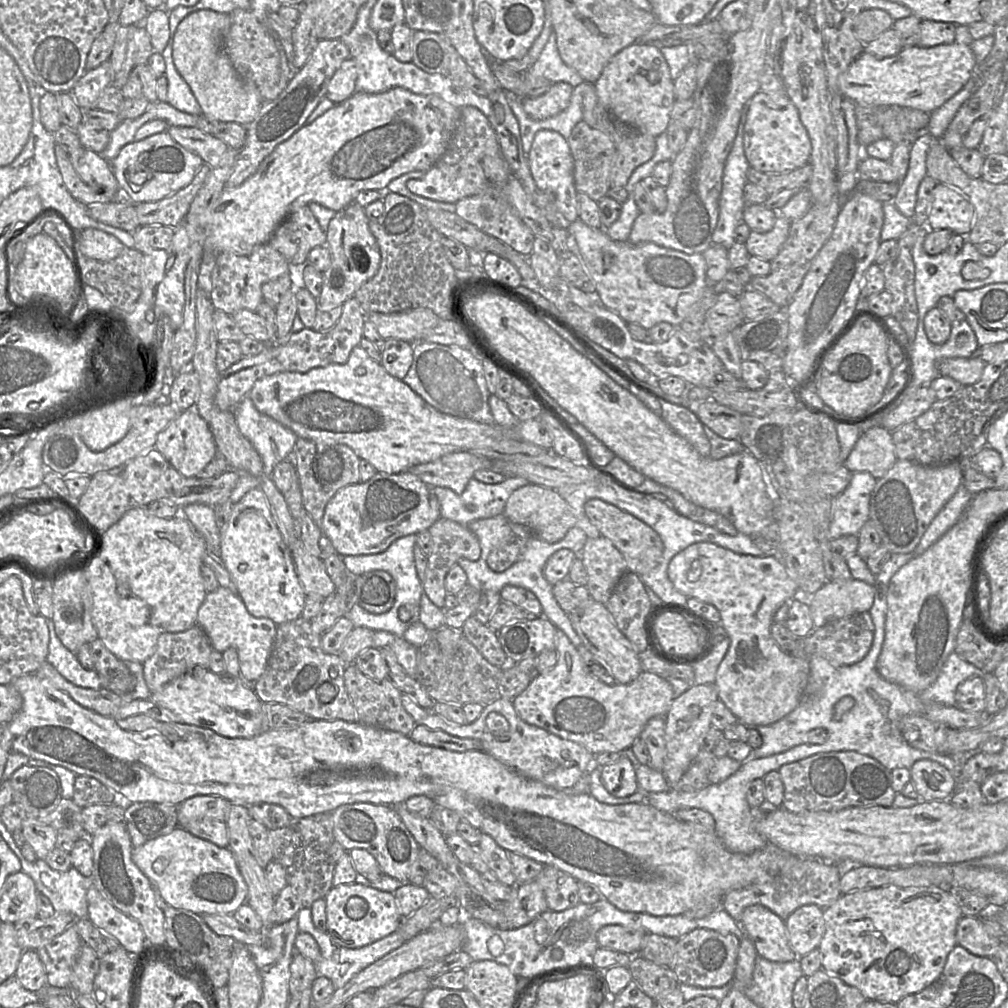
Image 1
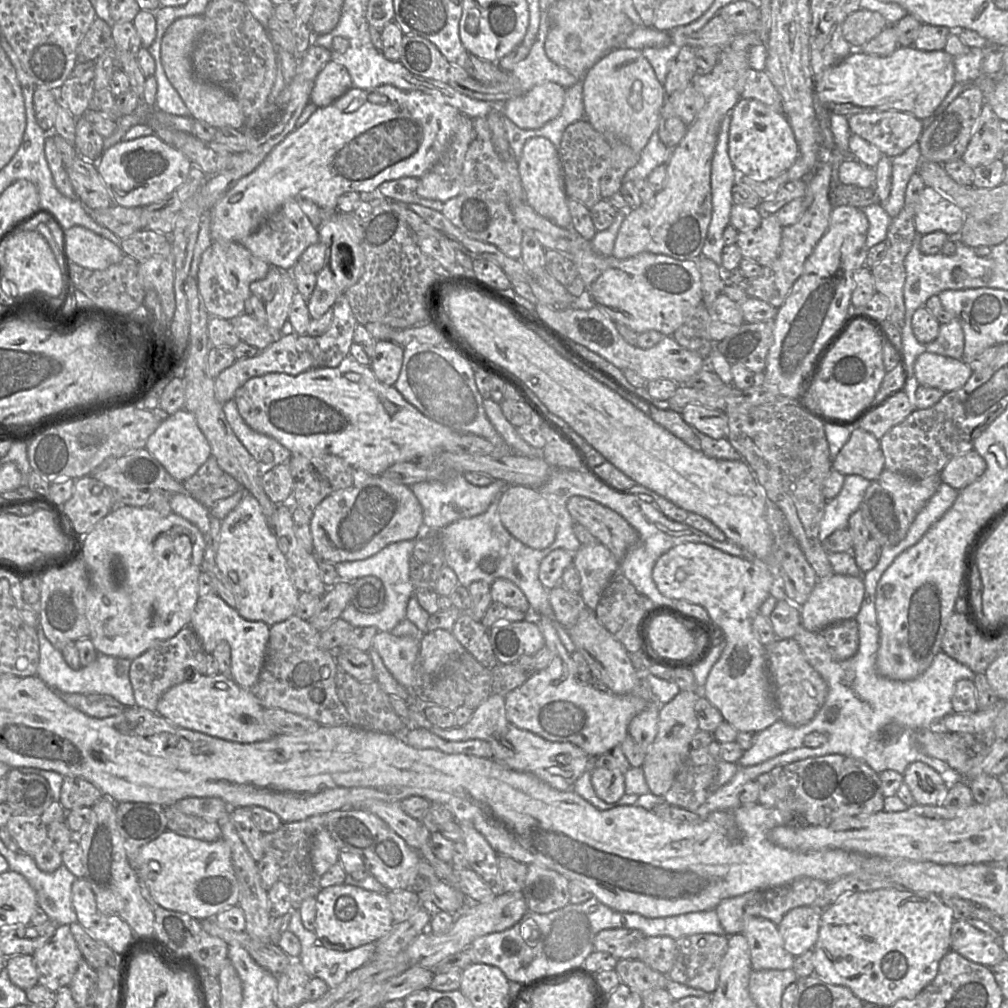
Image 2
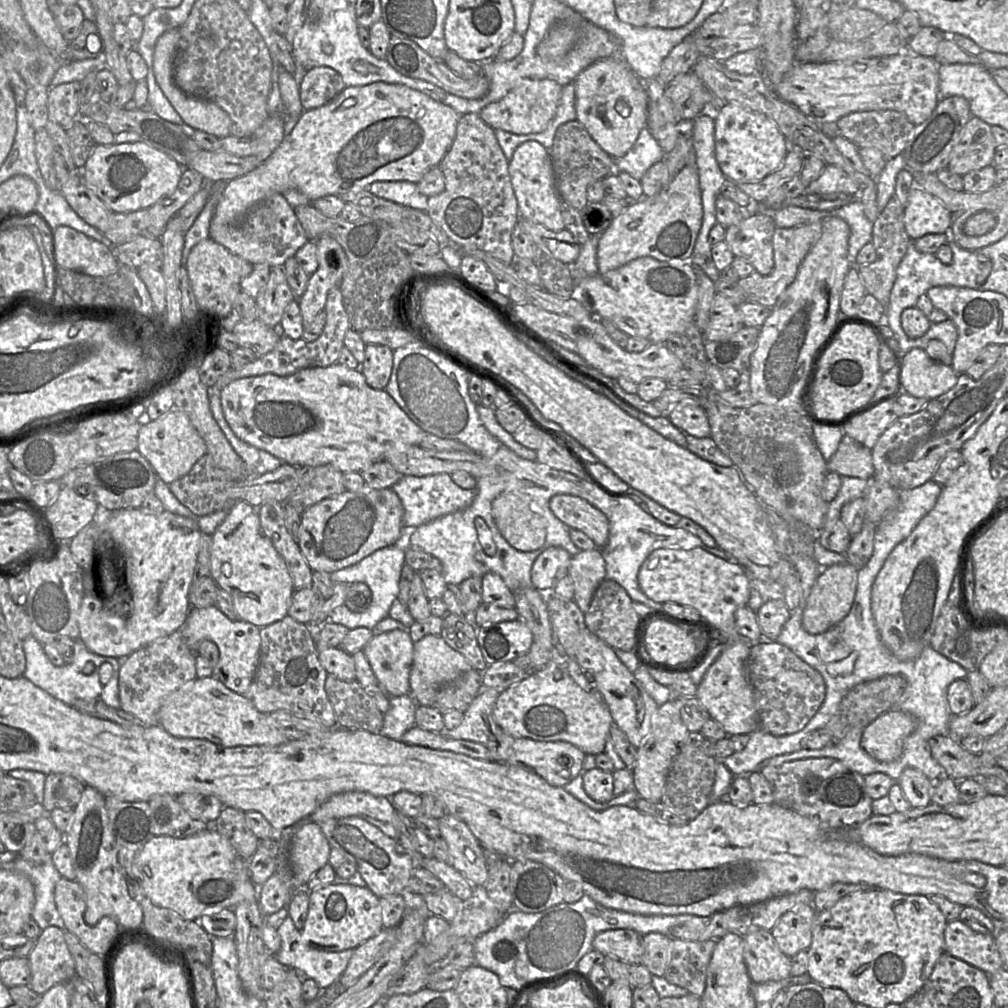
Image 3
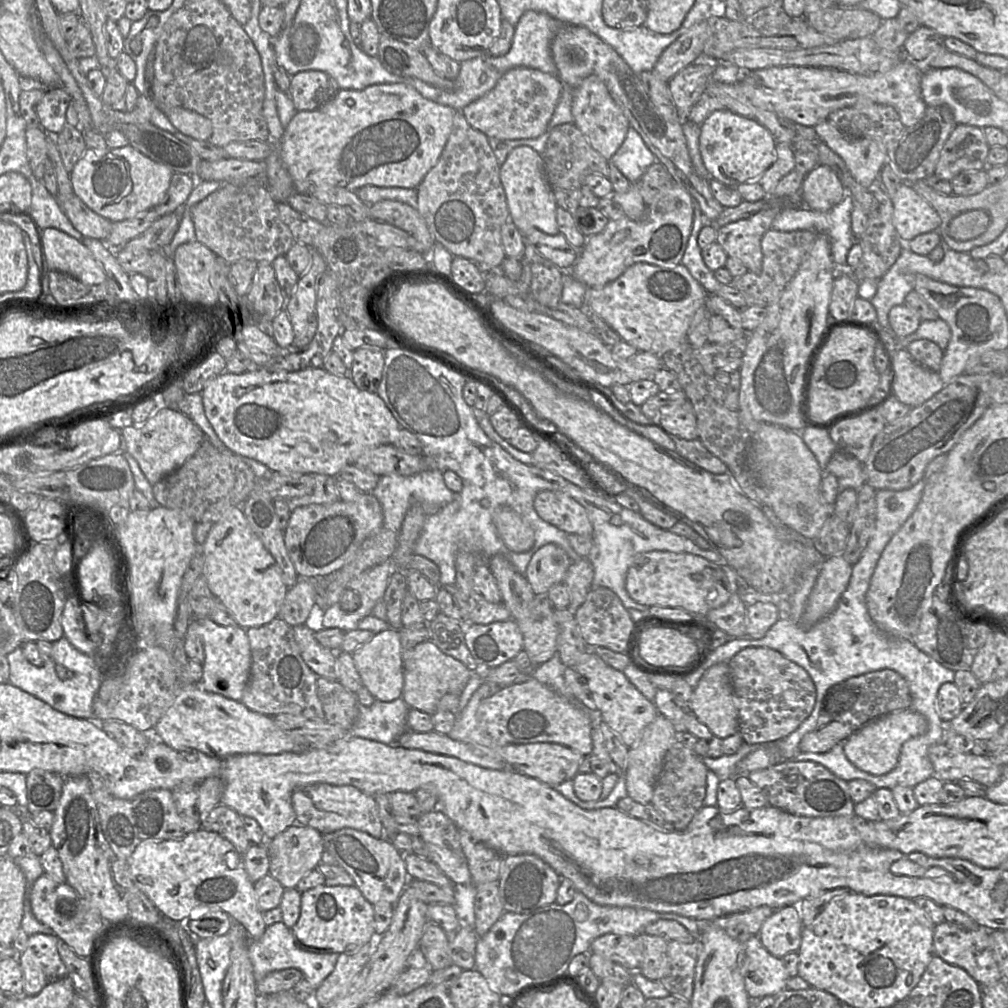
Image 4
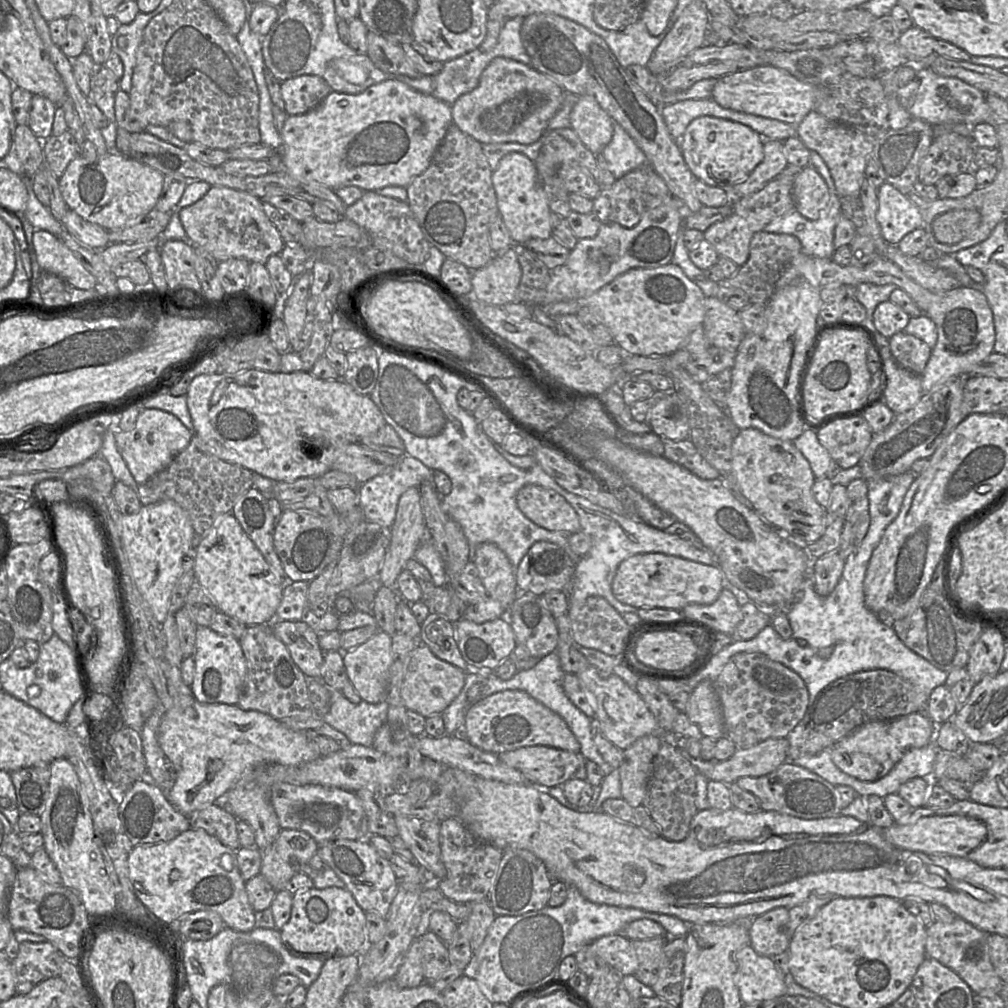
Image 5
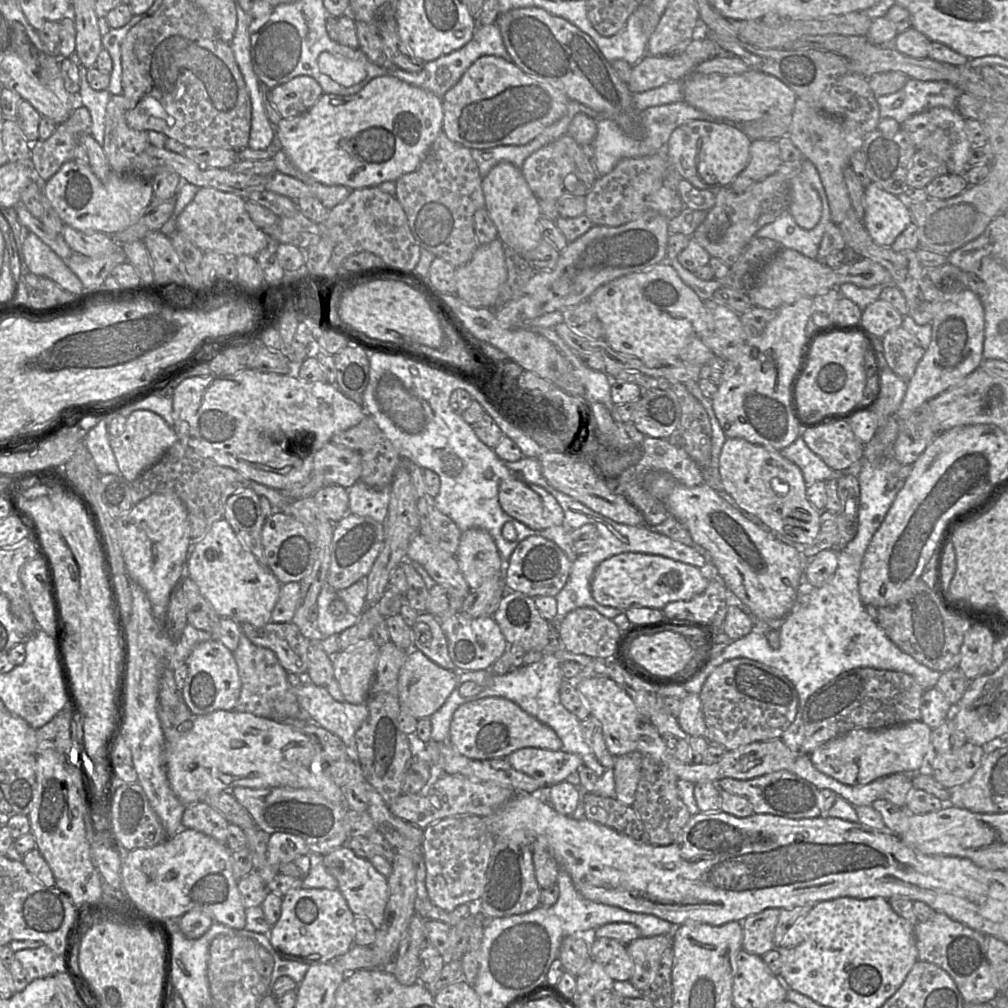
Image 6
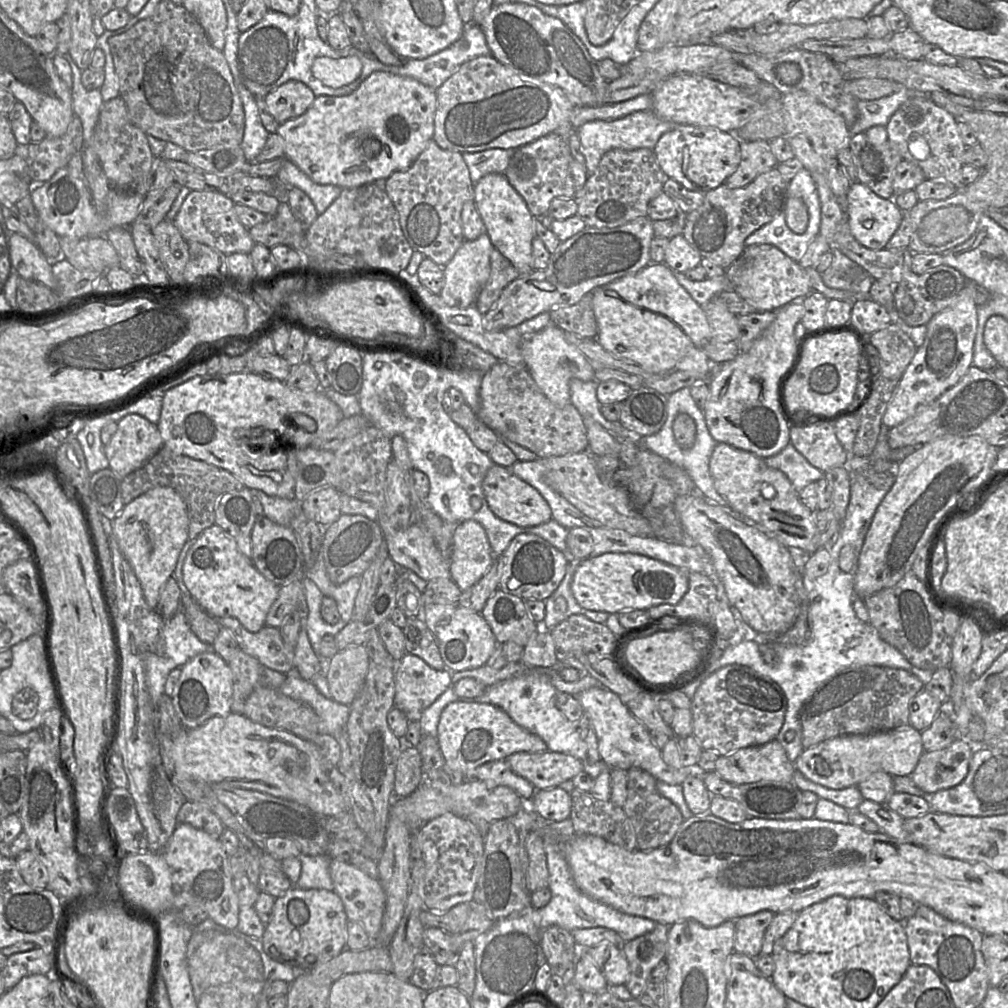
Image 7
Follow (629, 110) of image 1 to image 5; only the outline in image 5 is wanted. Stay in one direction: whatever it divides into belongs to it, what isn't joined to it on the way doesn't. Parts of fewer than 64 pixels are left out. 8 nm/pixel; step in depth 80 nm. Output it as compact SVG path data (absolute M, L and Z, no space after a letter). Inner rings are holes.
M578 96L571 111L569 127L592 153L600 154L610 142L614 124L593 96Z

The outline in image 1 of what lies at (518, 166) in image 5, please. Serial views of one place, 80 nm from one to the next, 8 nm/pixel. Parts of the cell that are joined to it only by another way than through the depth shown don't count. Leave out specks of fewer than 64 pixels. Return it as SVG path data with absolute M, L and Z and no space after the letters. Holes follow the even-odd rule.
M540 130L536 133L527 154L532 177L538 188L552 192L561 214L570 222L578 218L577 190L574 184L574 161L567 138L554 130Z

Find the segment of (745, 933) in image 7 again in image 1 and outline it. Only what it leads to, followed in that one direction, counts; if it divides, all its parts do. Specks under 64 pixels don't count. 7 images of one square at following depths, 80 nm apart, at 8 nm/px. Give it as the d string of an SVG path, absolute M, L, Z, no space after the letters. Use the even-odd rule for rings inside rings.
M815 904L798 907L786 919L789 944L797 957L817 949L825 932L823 908Z

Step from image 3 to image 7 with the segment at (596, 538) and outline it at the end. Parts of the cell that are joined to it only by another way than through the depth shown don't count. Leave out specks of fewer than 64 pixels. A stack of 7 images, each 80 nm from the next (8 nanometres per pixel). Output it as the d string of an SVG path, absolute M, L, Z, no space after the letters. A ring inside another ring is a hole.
M494 464L487 471L482 487L491 511L506 522L519 527L533 527L552 519L551 509L542 495L508 468Z

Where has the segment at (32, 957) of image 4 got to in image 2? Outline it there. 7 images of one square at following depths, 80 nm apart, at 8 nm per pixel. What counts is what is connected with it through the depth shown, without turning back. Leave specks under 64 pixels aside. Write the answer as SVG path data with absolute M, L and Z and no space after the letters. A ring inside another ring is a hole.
M59 925L51 939L33 954L38 984L56 992L70 982L83 960L70 925Z

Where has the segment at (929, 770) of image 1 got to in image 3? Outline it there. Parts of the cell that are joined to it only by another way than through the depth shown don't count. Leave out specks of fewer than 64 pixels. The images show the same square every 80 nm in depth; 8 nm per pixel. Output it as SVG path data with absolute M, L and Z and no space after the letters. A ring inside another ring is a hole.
M906 768L896 781L911 808L923 808L931 804L930 792L933 781L920 770Z

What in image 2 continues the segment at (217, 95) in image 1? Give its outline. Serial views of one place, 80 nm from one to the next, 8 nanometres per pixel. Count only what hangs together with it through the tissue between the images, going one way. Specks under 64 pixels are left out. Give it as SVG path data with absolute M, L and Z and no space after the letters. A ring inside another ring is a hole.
M203 15L188 16L174 21L166 30L161 41L161 64L164 72L177 91L180 98L190 111L190 117L220 127L240 129L245 122L245 116L232 94L220 86L202 82L196 79L191 61L191 54L199 36L207 29L207 21Z

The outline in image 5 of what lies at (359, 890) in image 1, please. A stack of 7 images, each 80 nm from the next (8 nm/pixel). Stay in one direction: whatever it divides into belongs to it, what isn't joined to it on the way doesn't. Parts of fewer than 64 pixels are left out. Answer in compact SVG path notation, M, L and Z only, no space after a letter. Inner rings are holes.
M310 888L293 894L291 916L280 930L290 953L299 958L328 960L363 951L368 946L366 912L346 888Z

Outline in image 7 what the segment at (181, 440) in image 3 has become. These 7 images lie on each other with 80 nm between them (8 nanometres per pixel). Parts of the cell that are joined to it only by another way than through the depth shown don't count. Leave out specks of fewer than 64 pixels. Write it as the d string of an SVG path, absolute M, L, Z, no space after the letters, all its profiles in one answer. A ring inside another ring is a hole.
M139 414L126 415L117 423L116 432L105 445L105 455L109 468L125 477L143 466L164 443L157 425Z

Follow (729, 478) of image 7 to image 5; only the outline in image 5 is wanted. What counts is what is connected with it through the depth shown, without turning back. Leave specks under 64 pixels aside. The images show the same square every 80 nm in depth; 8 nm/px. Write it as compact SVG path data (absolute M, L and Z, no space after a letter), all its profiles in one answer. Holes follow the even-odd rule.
M747 428L747 429L740 430L737 436L735 437L732 443L731 453L732 453L732 460L731 460L732 468L729 473L735 479L737 485L739 486L742 496L751 503L752 508L757 513L762 515L767 521L769 521L776 528L783 530L788 534L792 535L793 537L798 538L808 544L811 544L817 541L823 535L825 526L826 526L827 510L815 500L812 494L812 486L815 483L816 479L813 475L813 472L811 470L808 460L795 447L793 441L781 440L781 439L769 436L760 430L754 429L754 428Z

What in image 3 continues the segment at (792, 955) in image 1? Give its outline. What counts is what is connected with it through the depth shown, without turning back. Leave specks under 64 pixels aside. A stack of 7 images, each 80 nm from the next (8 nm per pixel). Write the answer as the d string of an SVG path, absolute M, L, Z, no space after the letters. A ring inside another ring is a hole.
M757 929L744 936L743 958L752 983L792 977L791 957L780 950L770 930Z

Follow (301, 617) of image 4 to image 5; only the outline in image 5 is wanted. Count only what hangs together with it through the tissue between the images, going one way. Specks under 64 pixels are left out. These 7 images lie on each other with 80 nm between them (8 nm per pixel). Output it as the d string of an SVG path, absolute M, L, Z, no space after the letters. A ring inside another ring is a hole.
M306 581L287 583L284 586L275 620L302 621L307 611L308 586L309 582Z

